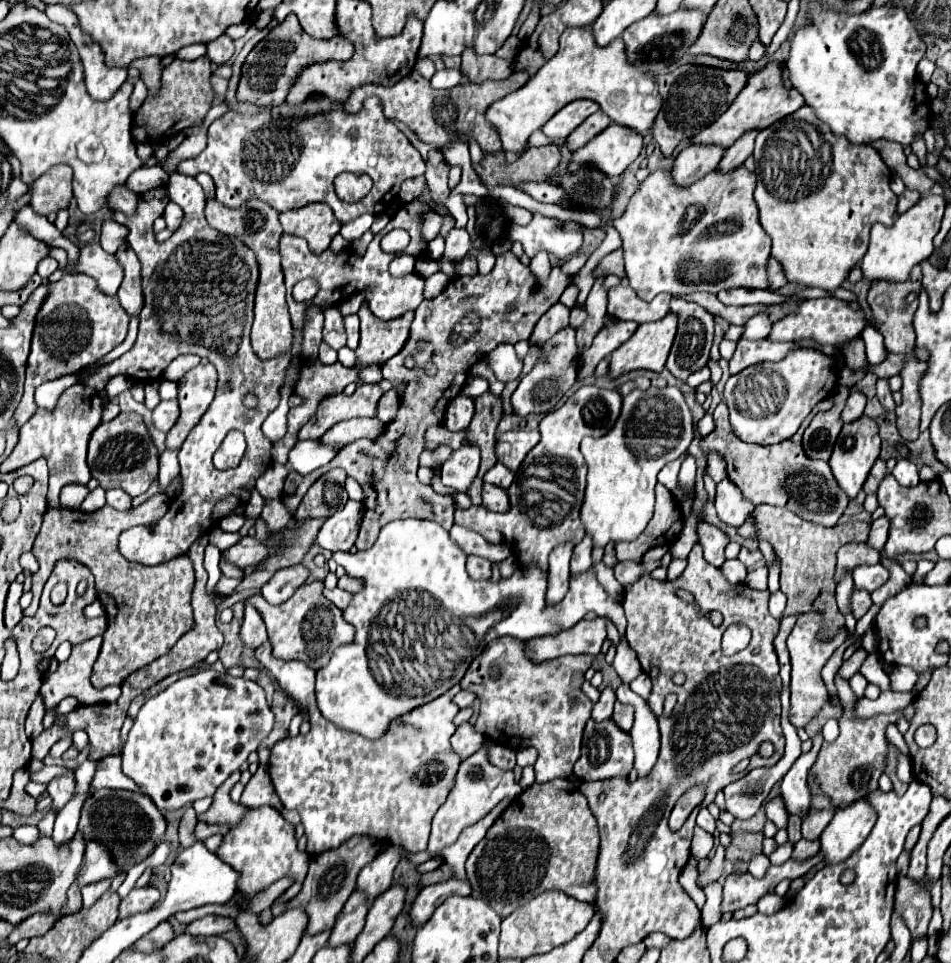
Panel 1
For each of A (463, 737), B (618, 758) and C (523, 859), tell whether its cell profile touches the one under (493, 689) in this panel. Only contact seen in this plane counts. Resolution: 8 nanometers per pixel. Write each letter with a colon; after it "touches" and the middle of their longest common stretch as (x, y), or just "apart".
A: touches (480, 732)
B: touches (582, 745)
C: touches (551, 780)

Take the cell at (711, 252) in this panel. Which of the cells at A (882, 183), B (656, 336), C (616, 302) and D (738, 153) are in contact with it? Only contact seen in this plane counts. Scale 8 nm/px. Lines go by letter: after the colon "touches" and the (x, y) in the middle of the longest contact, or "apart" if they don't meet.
A: touches (759, 214)
B: apart
C: touches (647, 300)
D: touches (731, 170)

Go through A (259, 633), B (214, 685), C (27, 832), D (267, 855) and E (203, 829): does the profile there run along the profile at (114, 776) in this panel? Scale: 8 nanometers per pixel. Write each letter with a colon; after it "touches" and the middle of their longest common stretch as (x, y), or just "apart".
A: apart
B: touches (129, 776)
C: apart
D: apart
E: apart

